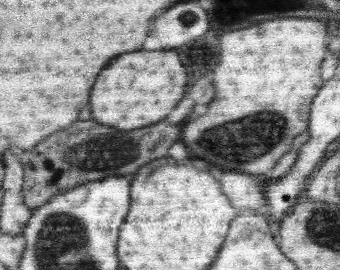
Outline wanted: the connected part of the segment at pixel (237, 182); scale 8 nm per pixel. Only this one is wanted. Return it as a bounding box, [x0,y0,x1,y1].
[223,172,267,212]

